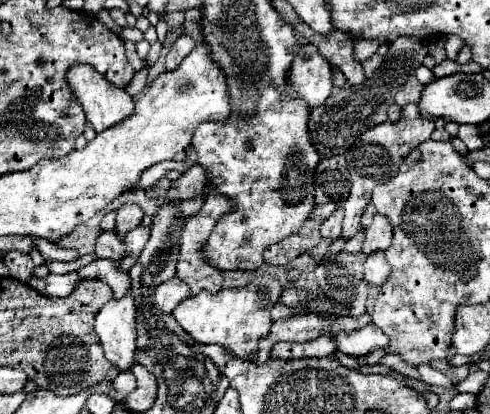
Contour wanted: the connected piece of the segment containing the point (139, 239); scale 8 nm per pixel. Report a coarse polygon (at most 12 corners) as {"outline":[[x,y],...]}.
{"outline":[[138,226],[126,234],[128,256],[120,262],[120,270],[136,264],[144,244],[150,238],[148,226]]}

